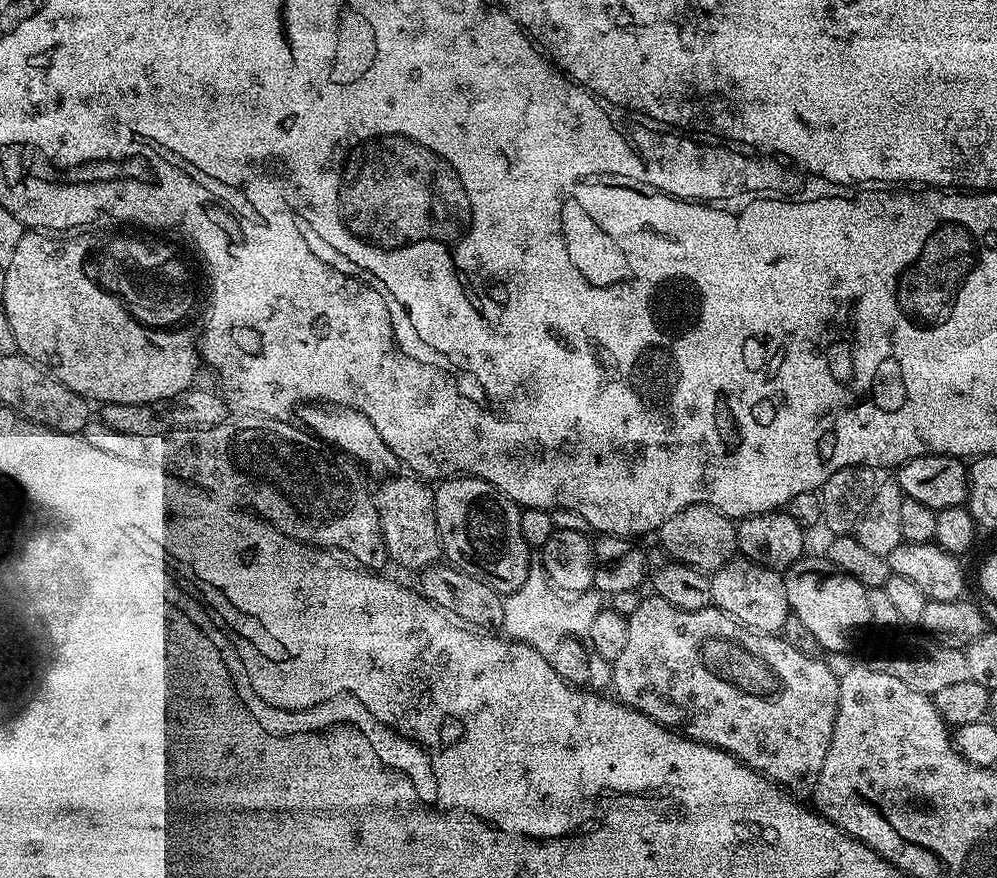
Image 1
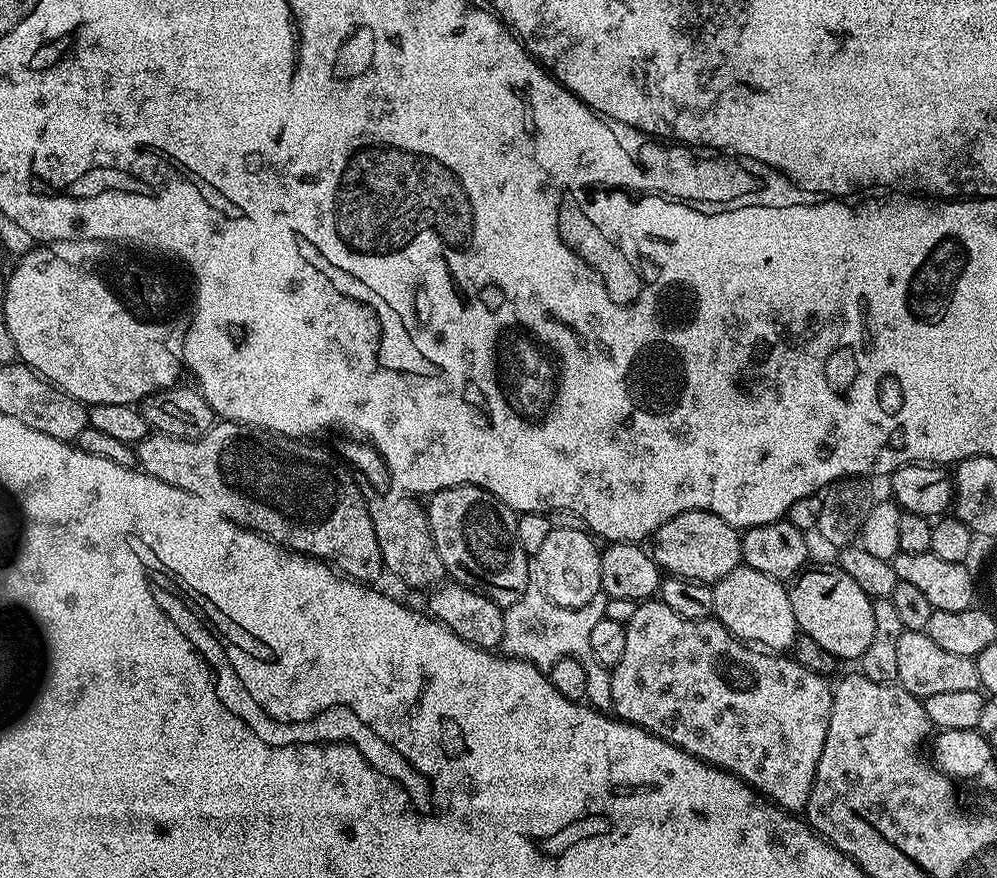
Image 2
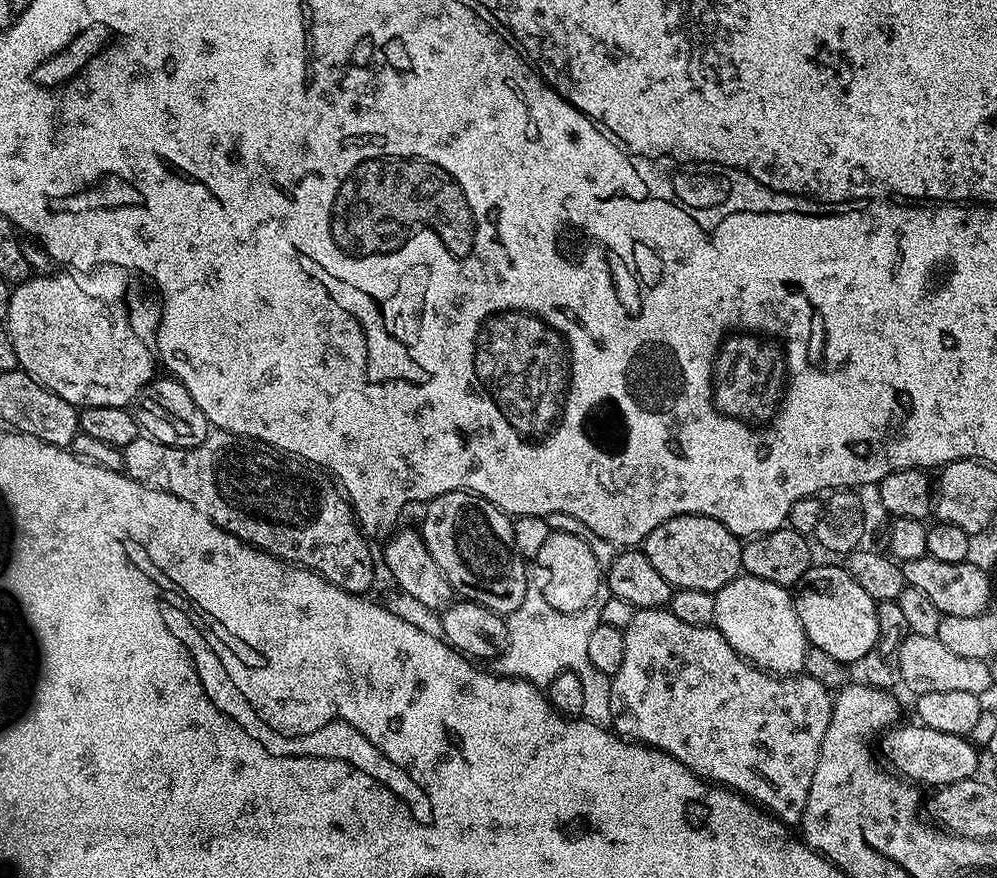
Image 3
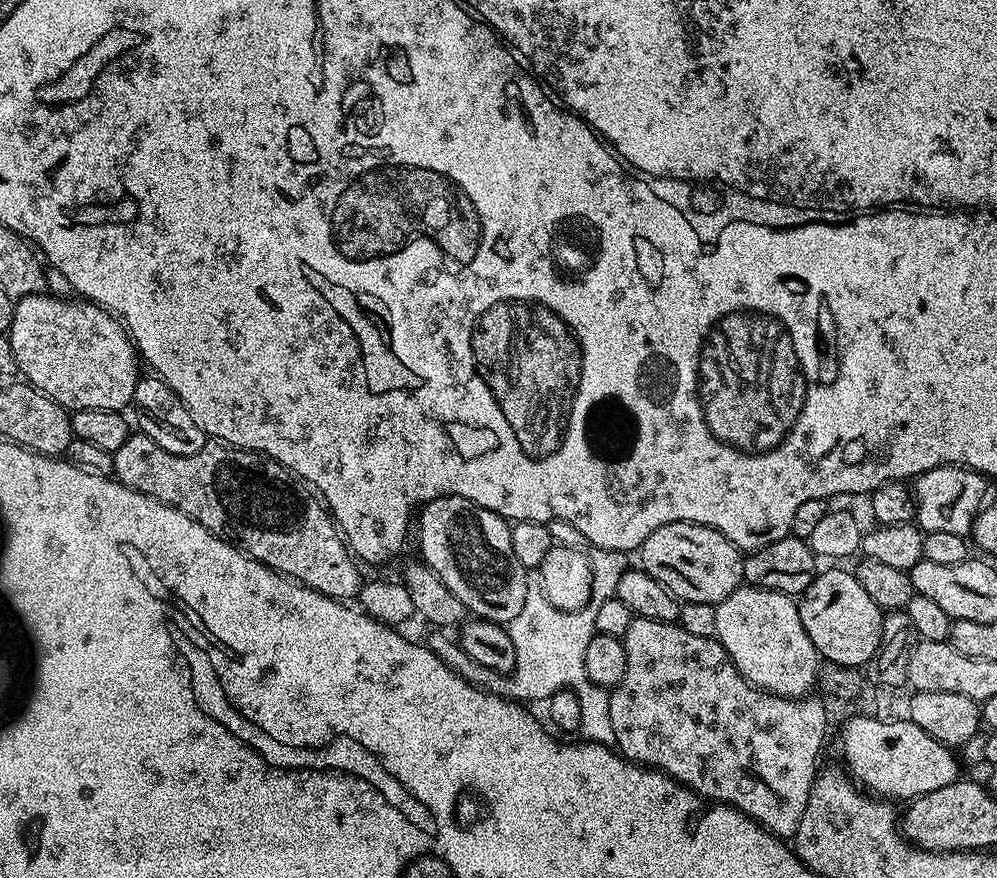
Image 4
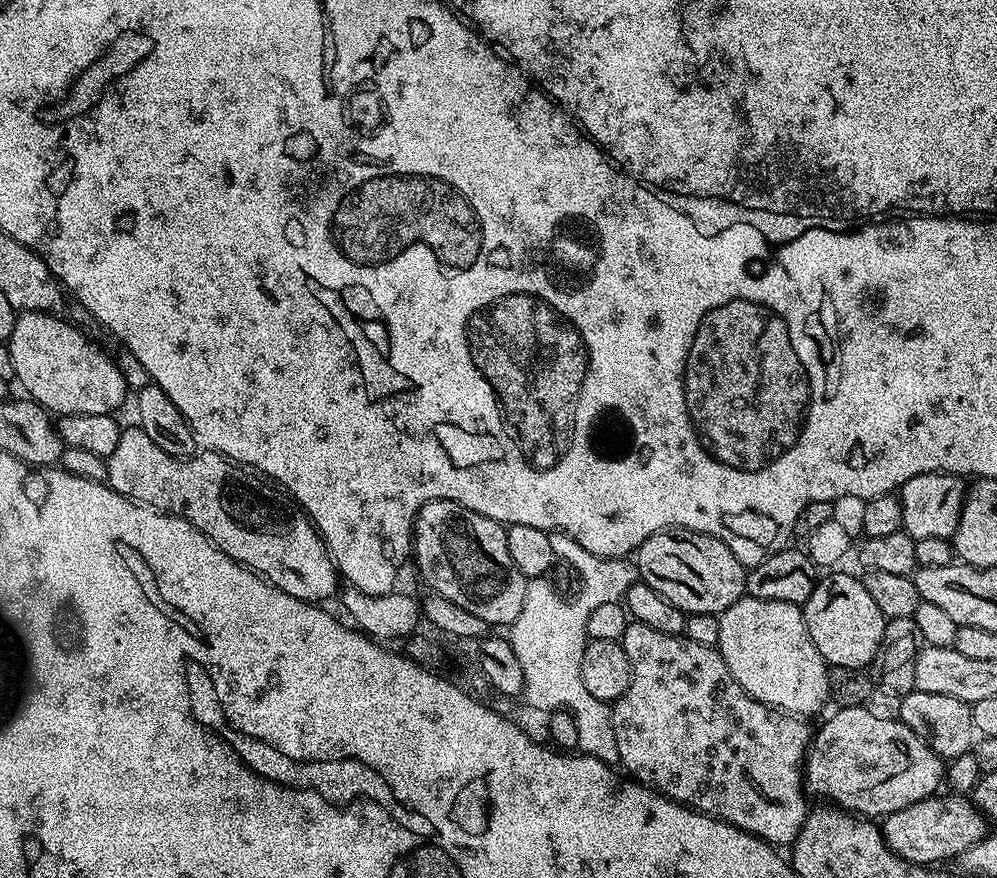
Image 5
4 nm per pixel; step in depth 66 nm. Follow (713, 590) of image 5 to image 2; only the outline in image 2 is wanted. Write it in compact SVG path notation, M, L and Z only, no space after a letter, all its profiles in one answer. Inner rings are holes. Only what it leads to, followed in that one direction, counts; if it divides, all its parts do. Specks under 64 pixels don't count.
M690 510L670 518L650 537L650 555L667 575L697 580L700 584L717 584L730 570L741 567L741 533L718 514L706 510Z

